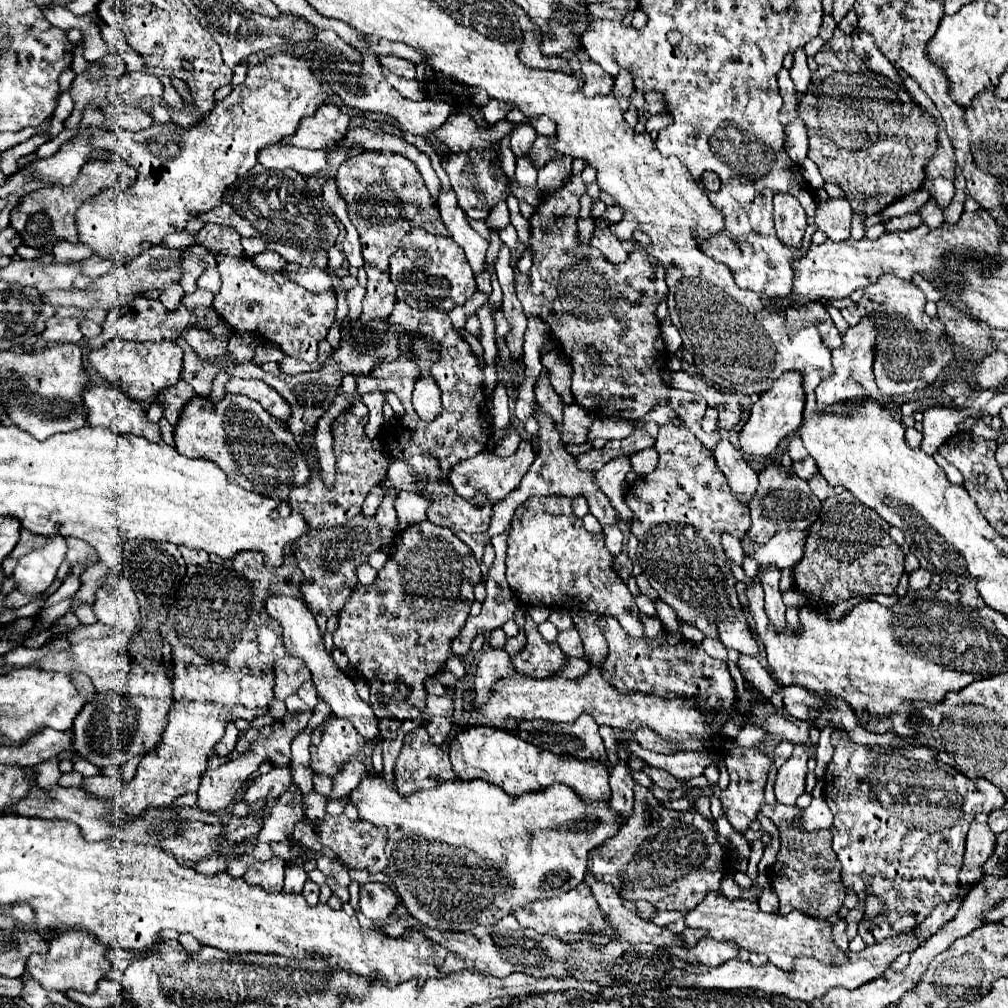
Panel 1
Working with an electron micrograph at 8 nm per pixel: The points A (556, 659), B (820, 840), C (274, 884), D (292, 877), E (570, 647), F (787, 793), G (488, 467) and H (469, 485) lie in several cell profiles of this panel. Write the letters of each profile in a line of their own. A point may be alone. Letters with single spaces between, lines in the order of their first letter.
A
B
C
D
E
F
G H

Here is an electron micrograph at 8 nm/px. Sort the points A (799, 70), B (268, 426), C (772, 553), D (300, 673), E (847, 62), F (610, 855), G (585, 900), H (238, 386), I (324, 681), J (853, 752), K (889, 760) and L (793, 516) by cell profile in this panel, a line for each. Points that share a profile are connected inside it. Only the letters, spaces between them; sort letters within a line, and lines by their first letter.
A
B
C
D
E
F
G
H
I
J K
L

